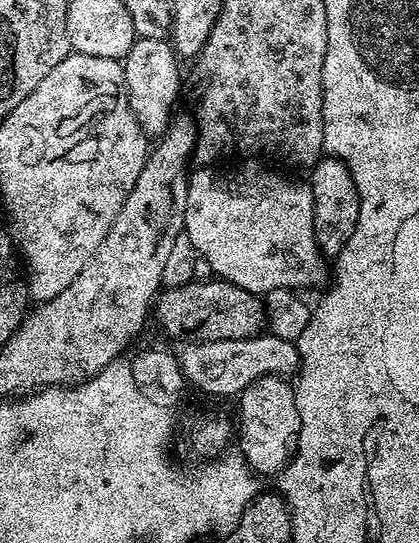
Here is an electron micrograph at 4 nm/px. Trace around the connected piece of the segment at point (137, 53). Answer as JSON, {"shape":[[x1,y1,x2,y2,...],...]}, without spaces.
{"shape":[[136,38,133,49,129,49,127,58,122,60,122,64,129,105,137,117,139,128,148,137,162,136,167,124,173,118,173,112,176,110,175,102,179,99,181,63,176,56,175,48,167,39]]}

